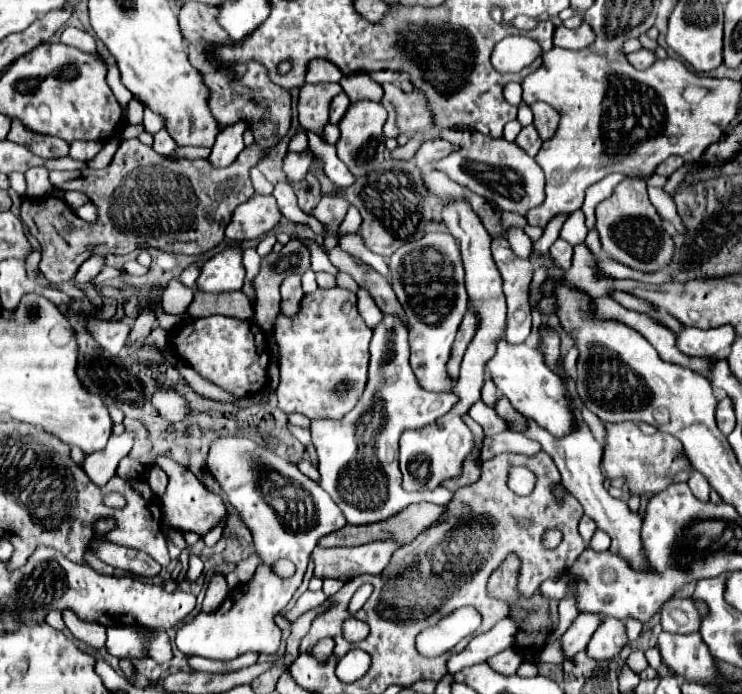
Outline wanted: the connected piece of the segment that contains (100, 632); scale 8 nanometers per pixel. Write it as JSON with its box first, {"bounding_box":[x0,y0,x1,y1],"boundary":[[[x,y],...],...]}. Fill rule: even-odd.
{"bounding_box":[64,610,106,648],"boundary":[[[64,610],[64,622],[68,626],[68,630],[84,644],[92,646],[92,648],[104,648],[106,644],[106,628],[98,626],[98,624],[88,624],[80,618],[76,618],[70,610]]]}

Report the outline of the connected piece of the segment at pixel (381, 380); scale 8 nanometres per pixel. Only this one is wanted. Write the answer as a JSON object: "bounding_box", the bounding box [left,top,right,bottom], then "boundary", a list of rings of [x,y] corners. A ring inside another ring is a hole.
{"bounding_box":[310,316,454,524],"boundary":[[[384,316],[384,320],[374,328],[370,342],[370,370],[368,384],[358,402],[358,406],[346,414],[346,420],[314,420],[310,426],[312,442],[318,452],[318,472],[322,476],[320,486],[338,504],[348,524],[372,524],[382,522],[398,510],[404,510],[416,502],[434,502],[446,506],[454,494],[440,486],[438,490],[426,492],[404,492],[398,470],[398,438],[406,430],[418,430],[434,420],[438,420],[454,404],[454,396],[448,392],[426,392],[418,386],[414,372],[410,370],[410,346],[408,330],[402,320],[394,316]],[[358,426],[372,426],[372,440],[358,432]]]}

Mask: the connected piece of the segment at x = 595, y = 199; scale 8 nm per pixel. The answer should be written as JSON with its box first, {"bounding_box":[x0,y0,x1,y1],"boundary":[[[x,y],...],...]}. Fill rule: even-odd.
{"bounding_box":[582,173,626,226],"boundary":[[[612,173],[598,180],[594,186],[590,186],[590,190],[586,190],[586,200],[582,204],[582,212],[586,216],[586,226],[594,226],[594,210],[598,206],[600,200],[604,200],[611,196],[615,187],[626,178],[626,174]]]}

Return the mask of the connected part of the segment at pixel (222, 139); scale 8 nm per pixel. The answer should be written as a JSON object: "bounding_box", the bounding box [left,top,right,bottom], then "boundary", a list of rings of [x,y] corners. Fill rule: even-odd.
{"bounding_box":[210,120,250,168],"boundary":[[[246,120],[228,124],[220,130],[220,134],[216,136],[216,142],[212,146],[212,154],[210,154],[210,162],[216,168],[224,168],[224,166],[232,164],[234,158],[244,150],[242,134],[246,130],[250,130],[250,124]]]}

